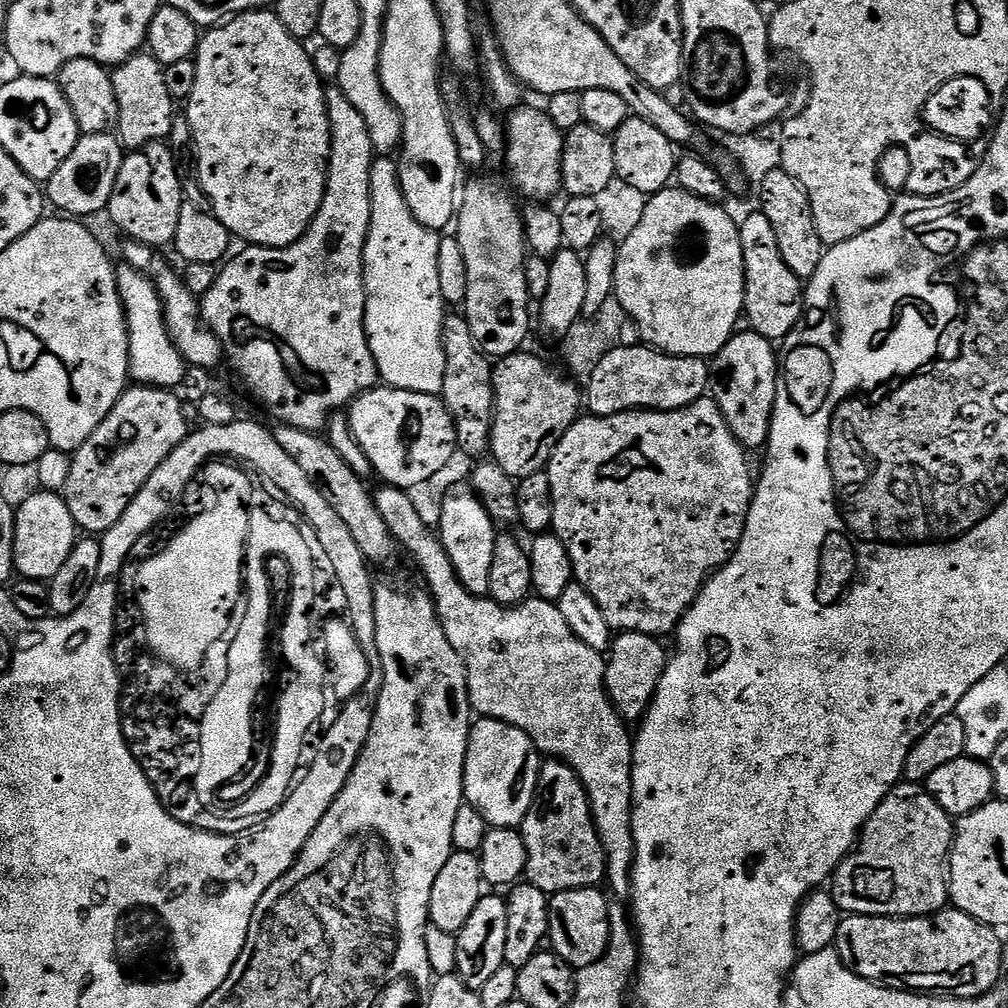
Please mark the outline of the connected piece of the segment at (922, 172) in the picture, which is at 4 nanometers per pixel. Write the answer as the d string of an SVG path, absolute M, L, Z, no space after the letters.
M995 109L988 113L988 124L984 130L972 138L962 138L954 134L944 135L930 129L924 123L924 112L916 112L916 133L909 134L908 140L892 140L893 150L903 150L908 156L908 178L906 184L909 195L920 197L940 197L960 189L966 180L973 177L978 166L989 152L992 134L998 123L998 114Z

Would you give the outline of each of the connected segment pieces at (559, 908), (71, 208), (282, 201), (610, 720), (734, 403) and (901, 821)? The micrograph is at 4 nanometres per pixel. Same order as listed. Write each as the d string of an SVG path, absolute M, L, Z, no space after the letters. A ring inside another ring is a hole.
M599 887L575 888L565 892L557 892L551 897L548 909L548 940L551 951L561 956L565 962L572 965L573 969L579 970L596 963L606 954L610 942L610 914L608 913L609 897L600 893Z
M107 132L93 136L81 135L70 158L66 158L66 162L62 162L62 166L58 166L58 170L54 170L47 180L47 203L60 211L57 213L72 218L88 218L84 216L103 213L114 194L114 182L118 182L118 170L122 170L125 155L125 149L115 135Z
M257 10L243 12L241 16L233 16L227 22L205 31L196 46L194 59L198 78L194 81L194 94L186 101L188 108L188 124L192 127L192 140L196 143L196 161L194 167L200 174L200 186L212 203L212 215L228 227L237 241L245 240L248 246L261 248L285 248L298 242L306 234L308 227L314 222L318 210L322 206L322 198L326 194L328 181L328 159L330 158L330 122L328 121L328 103L324 100L325 85L320 85L320 76L308 57L308 52L301 41L293 38L286 26L277 18L275 11Z
M380 486L380 489L375 489L374 492L374 499L376 502L376 506L378 508L378 514L382 514L382 522L386 522L386 526L390 530L390 534L392 535L392 539L396 541L397 545L401 549L404 548L406 551L409 552L410 555L412 555L412 560L414 563L416 563L416 568L418 571L421 572L422 575L424 575L423 583L426 585L426 591L429 596L431 596L432 601L434 602L434 606L436 607L436 612L440 616L440 621L442 622L442 626L446 630L446 638L450 638L450 646L454 646L454 650L458 650L458 654L462 658L462 662L466 666L466 670L468 671L468 697L470 698L470 702L472 703L472 710L473 713L477 717L486 719L486 720L501 720L502 722L506 722L510 726L514 726L518 730L522 730L529 736L530 739L534 741L537 748L540 749L541 753L545 757L548 758L555 758L560 761L561 764L569 764L570 767L576 772L576 776L579 778L579 780L582 782L582 786L586 790L586 794L588 795L588 801L590 802L590 806L592 807L592 821L594 822L594 826L596 827L596 833L598 834L598 838L602 842L602 850L604 851L604 856L608 860L608 871L606 873L606 884L609 884L610 887L612 887L611 895L616 898L628 898L632 895L632 871L634 870L634 864L636 862L636 847L634 846L634 834L632 833L632 745L634 743L634 736L633 733L630 731L628 733L629 725L626 723L623 716L620 715L620 711L612 705L612 699L608 697L608 685L605 684L604 679L606 678L606 674L608 673L608 665L606 663L605 657L601 655L601 653L595 652L594 650L590 650L590 646L586 646L586 642L582 642L577 638L574 633L570 630L570 626L566 626L566 618L562 618L562 614L560 613L559 607L553 601L551 600L541 600L539 598L529 598L526 600L523 600L521 604L513 604L511 606L505 606L502 604L499 604L498 602L494 602L493 600L489 600L483 596L473 596L472 593L468 592L466 590L466 586L462 586L462 582L458 578L458 574L454 570L454 566L450 562L450 558L446 554L446 550L442 546L442 542L440 541L439 535L435 531L432 532L430 529L428 529L428 524L426 521L424 521L424 516L422 513L419 512L418 509L416 509L416 504L414 501L412 501L413 493L411 491L404 491L400 488L396 487L389 487L389 486Z
M740 330L726 342L726 346L715 356L710 364L710 396L722 410L734 438L741 448L753 450L763 449L768 443L770 426L772 425L772 411L776 397L776 374L778 371L778 352L773 341L762 338L754 331Z
M901 782L893 788L892 793L885 798L878 810L866 822L866 826L860 833L860 838L856 842L856 847L852 853L836 868L836 875L830 881L830 895L836 899L836 904L840 907L841 913L851 914L853 916L898 916L907 918L909 916L935 916L937 912L945 911L949 907L950 897L948 894L948 877L946 869L948 867L948 858L952 855L952 841L954 839L954 820L934 802L934 798L928 792L927 787L918 784L909 784Z

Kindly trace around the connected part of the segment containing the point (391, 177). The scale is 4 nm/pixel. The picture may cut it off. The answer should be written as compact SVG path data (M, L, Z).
M393 157L373 159L370 186L371 226L364 247L364 329L370 354L374 354L379 379L387 387L439 397L446 374L446 354L442 346L446 305L442 298L442 285L438 282L438 250L442 236L439 231L421 226L410 213L401 192L399 165Z

